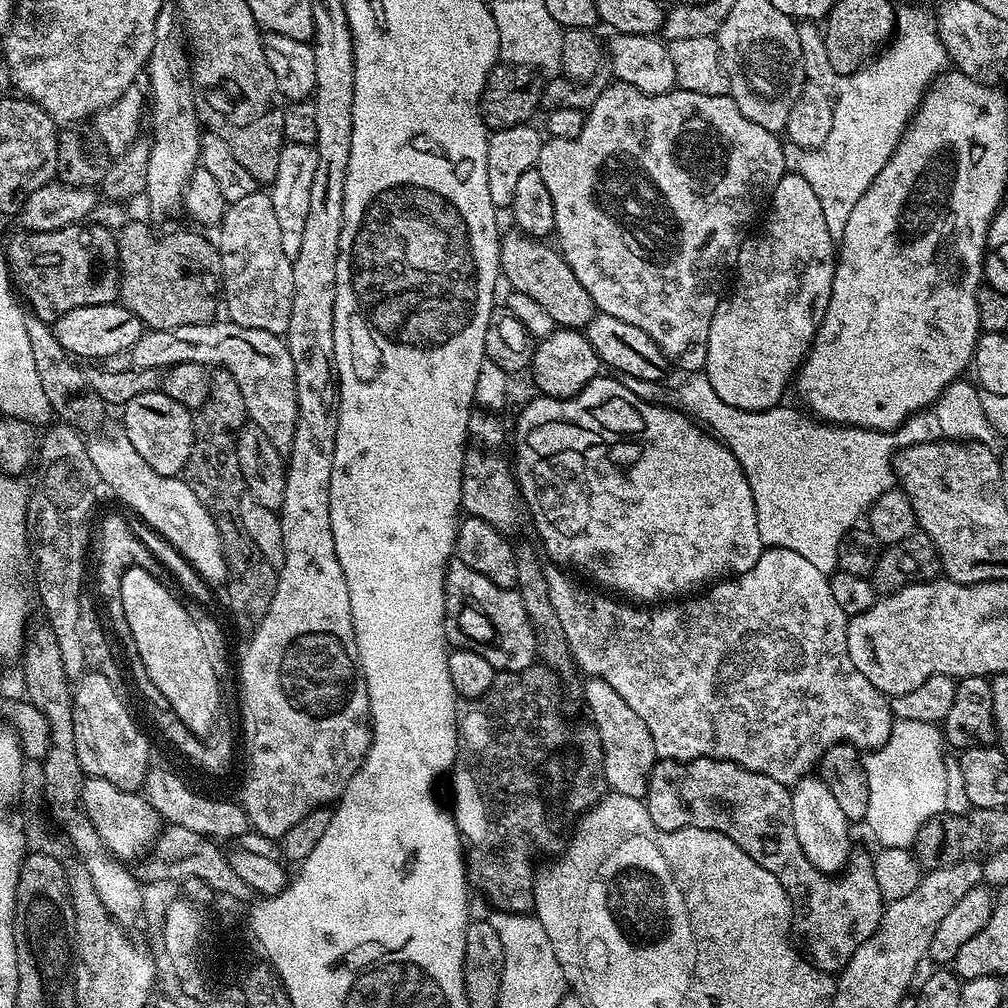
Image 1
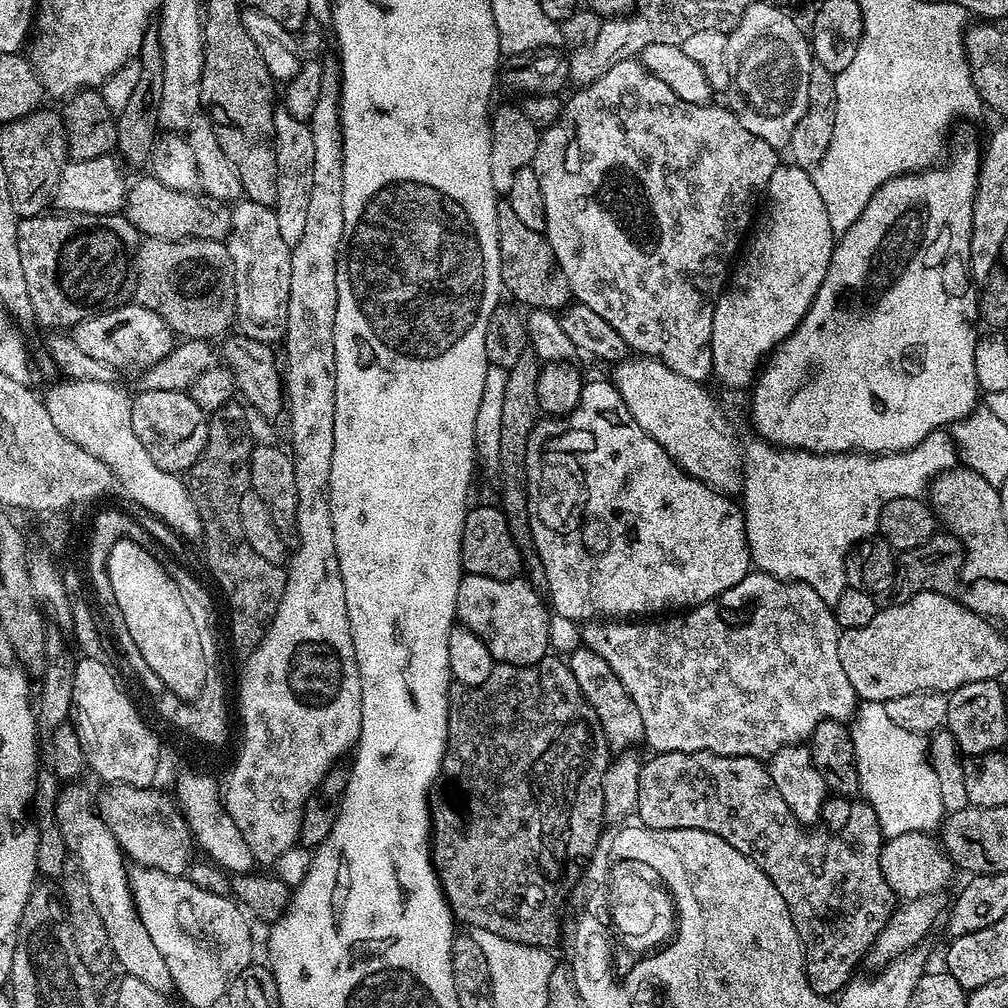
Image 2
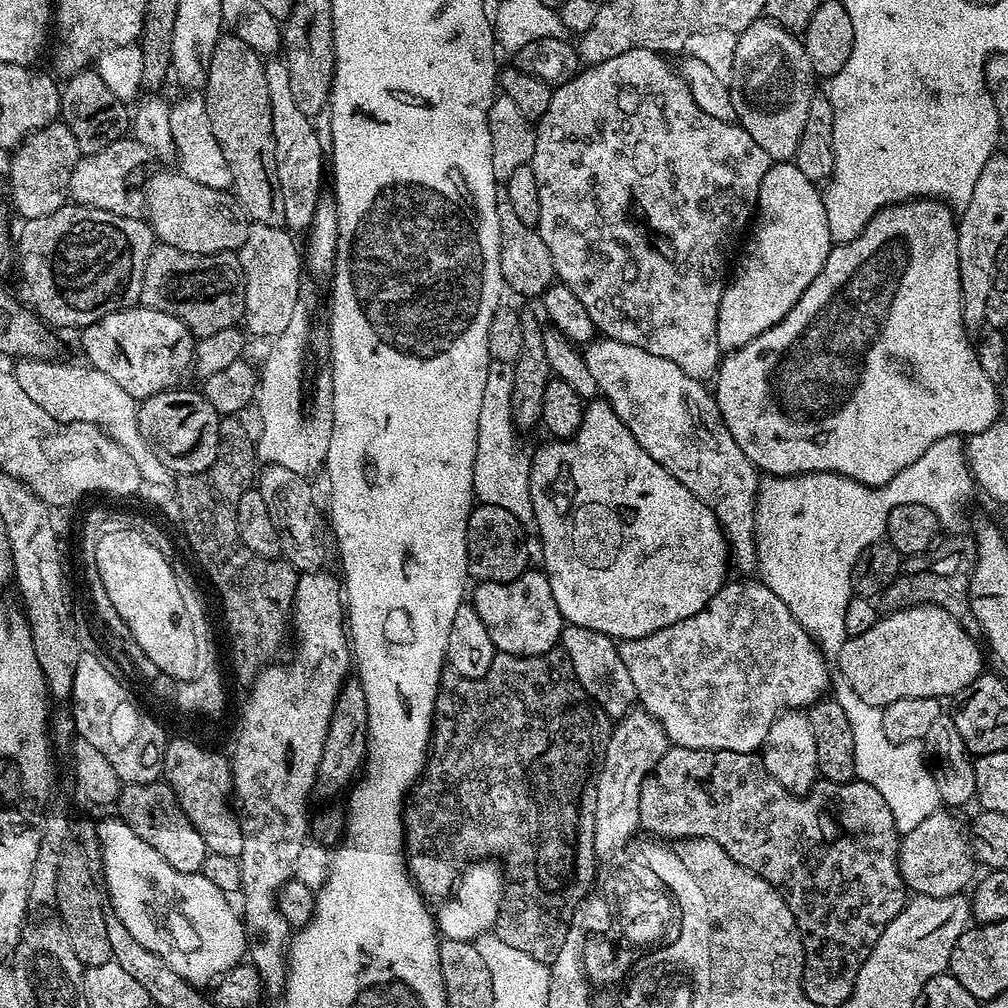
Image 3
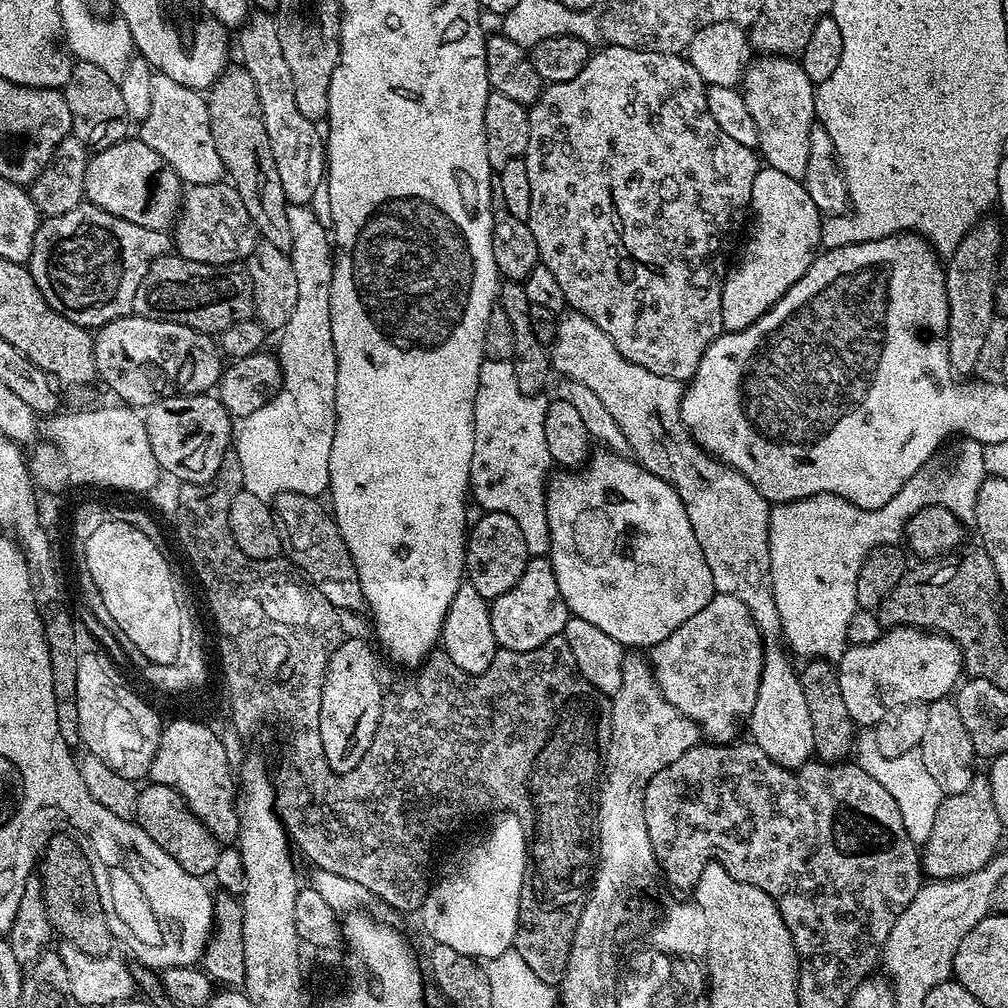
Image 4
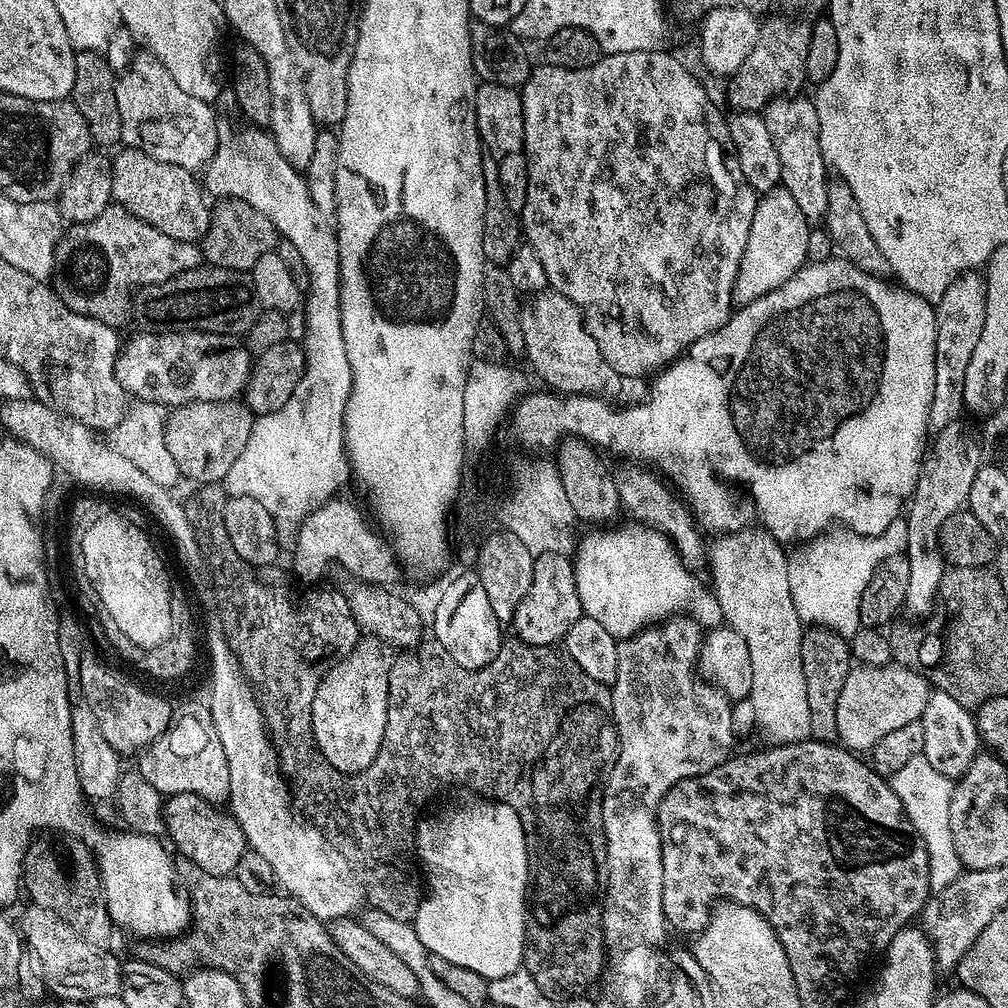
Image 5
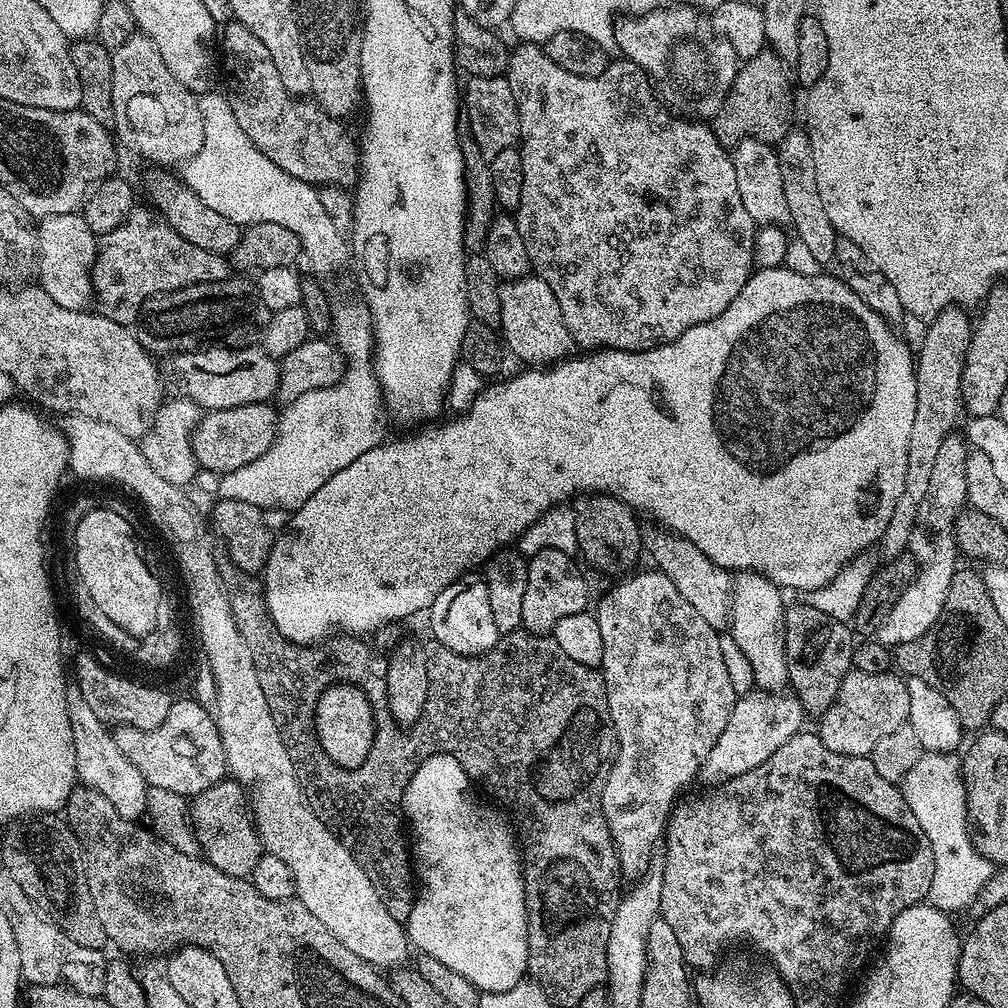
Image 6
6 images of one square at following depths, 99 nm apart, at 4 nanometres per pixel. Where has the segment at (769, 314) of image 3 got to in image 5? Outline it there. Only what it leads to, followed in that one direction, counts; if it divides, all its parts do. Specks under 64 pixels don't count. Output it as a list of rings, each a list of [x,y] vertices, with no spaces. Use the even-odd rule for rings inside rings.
[[[777,186],[759,197],[746,250],[740,259],[740,269],[734,282],[733,305],[747,306],[763,301],[768,293],[781,288],[805,267],[809,259],[808,227],[810,221],[800,209],[800,203],[783,186]]]

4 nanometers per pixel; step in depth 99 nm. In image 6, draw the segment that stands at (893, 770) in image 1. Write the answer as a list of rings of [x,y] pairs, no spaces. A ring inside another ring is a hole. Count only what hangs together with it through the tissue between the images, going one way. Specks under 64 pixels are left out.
[[[926,754],[910,770],[902,785],[902,791],[910,810],[914,810],[914,818],[918,818],[918,826],[930,838],[930,846],[934,850],[934,882],[930,886],[926,900],[933,908],[945,914],[960,912],[963,908],[971,906],[975,900],[981,899],[982,893],[989,880],[994,875],[994,865],[991,860],[985,859],[972,843],[970,821],[968,818],[968,799],[964,789],[964,777],[959,763],[952,761],[953,757],[948,754]]]

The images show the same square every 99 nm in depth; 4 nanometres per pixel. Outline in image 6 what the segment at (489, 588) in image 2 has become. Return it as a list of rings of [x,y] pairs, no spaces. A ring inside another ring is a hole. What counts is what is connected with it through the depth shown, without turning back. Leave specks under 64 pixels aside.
[[[542,550],[531,553],[528,560],[528,581],[526,598],[523,599],[523,627],[532,634],[548,634],[570,614],[585,611],[588,605],[588,584],[580,573],[581,565],[572,561],[573,557],[562,550]]]

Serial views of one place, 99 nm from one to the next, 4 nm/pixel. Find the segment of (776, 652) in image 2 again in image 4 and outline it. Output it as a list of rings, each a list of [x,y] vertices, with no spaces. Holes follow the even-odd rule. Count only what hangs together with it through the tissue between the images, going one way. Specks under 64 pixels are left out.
[[[723,594],[713,595],[711,602],[686,622],[674,630],[662,642],[651,645],[652,660],[650,667],[660,692],[678,712],[697,725],[705,737],[712,742],[728,742],[736,732],[739,720],[747,721],[751,717],[758,690],[760,689],[760,669],[765,645],[760,645],[761,629],[751,610],[741,600]]]

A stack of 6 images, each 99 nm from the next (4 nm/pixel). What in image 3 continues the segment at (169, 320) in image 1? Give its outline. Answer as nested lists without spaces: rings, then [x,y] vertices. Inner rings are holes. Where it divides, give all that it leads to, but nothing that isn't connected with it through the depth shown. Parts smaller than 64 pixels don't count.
[[[157,243],[146,262],[140,304],[178,318],[196,338],[235,328],[244,318],[244,271],[240,257],[236,252],[190,254]]]

